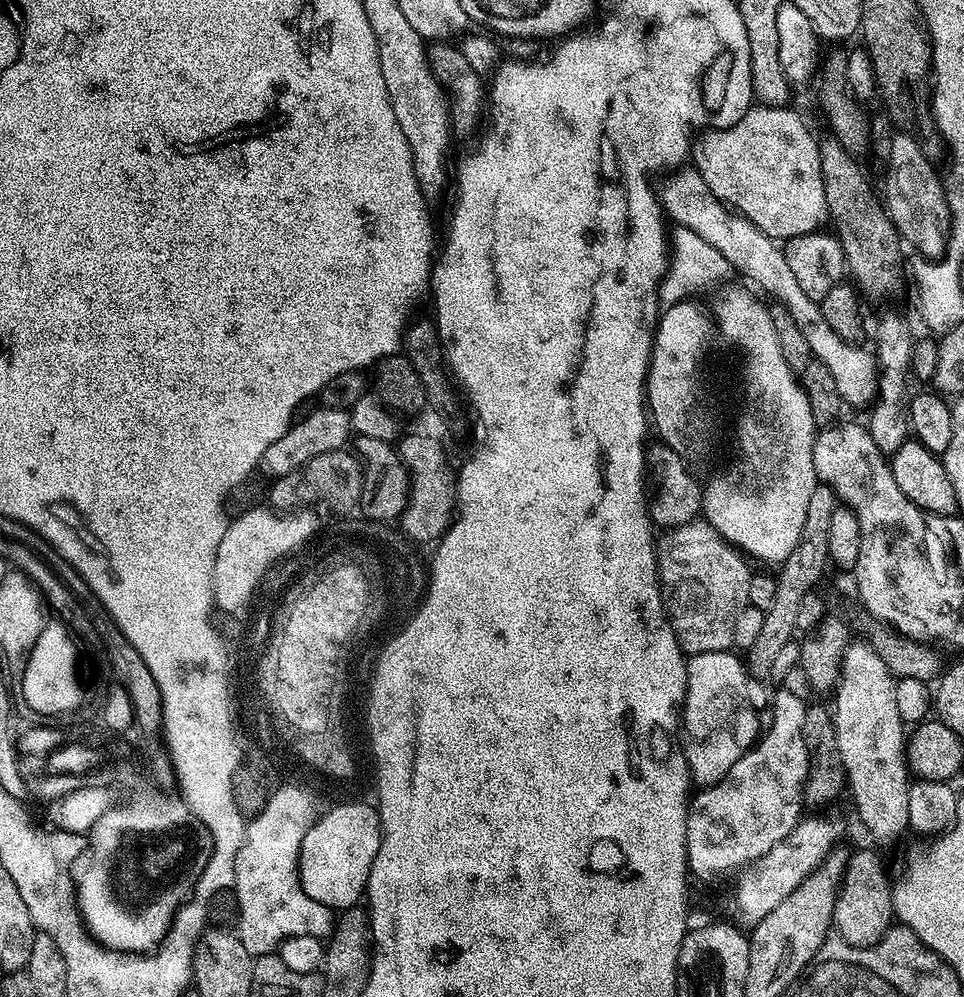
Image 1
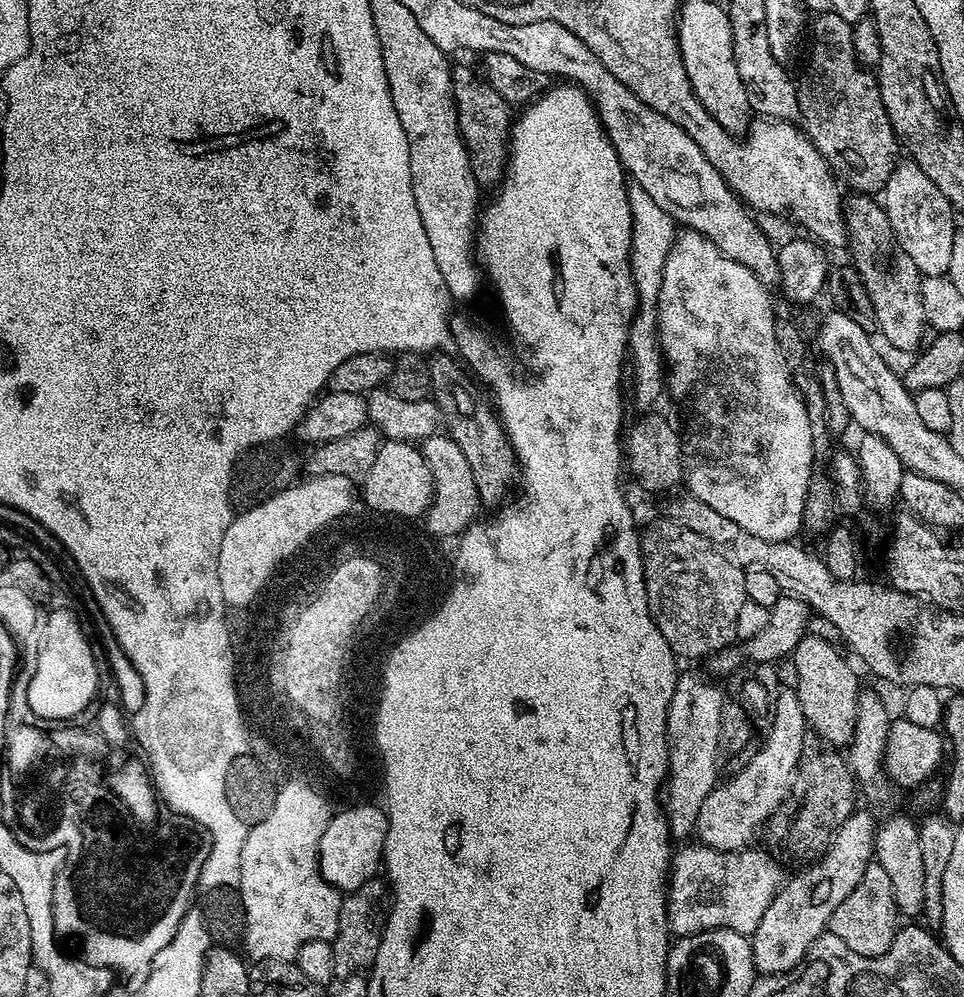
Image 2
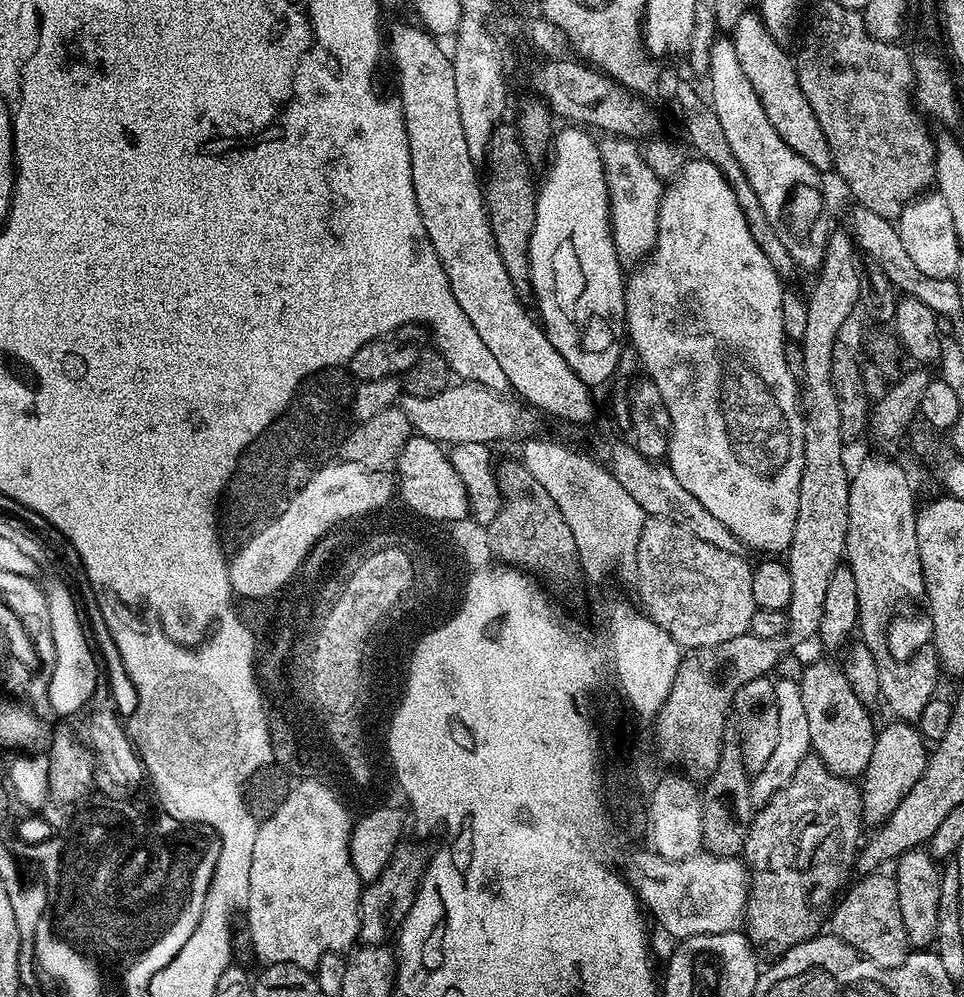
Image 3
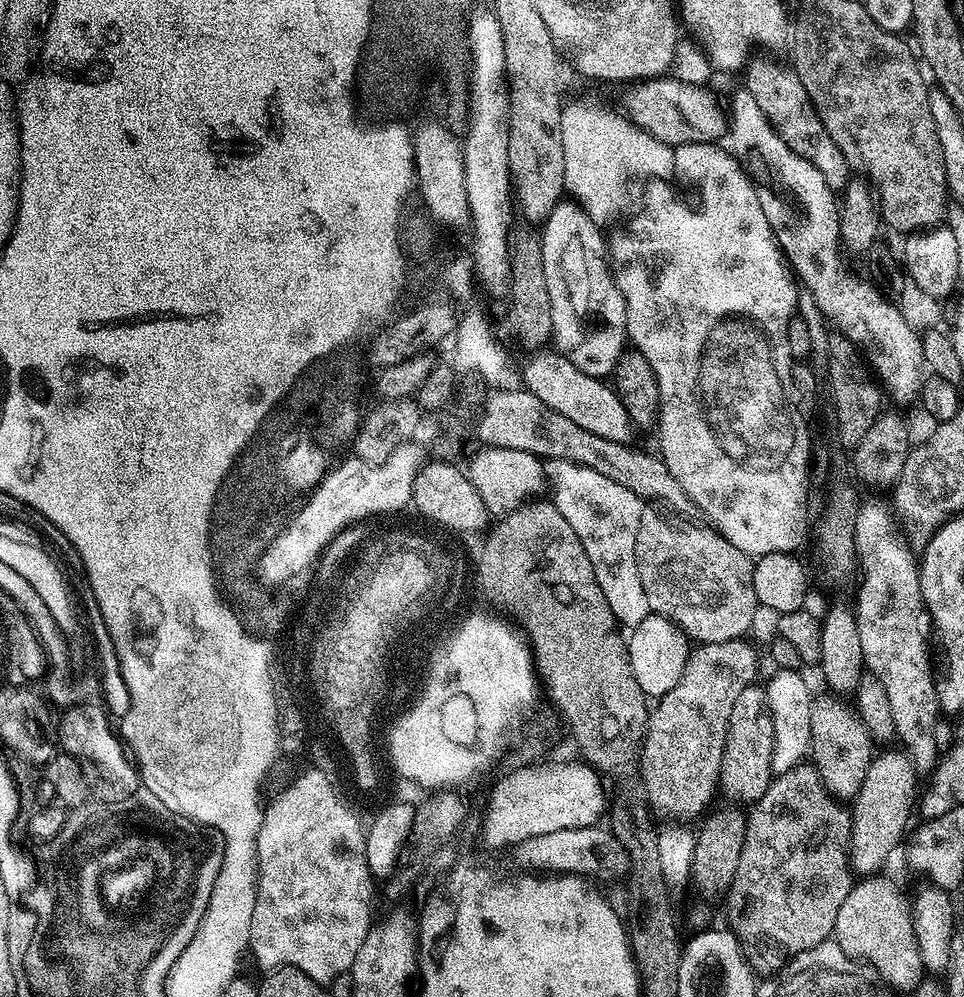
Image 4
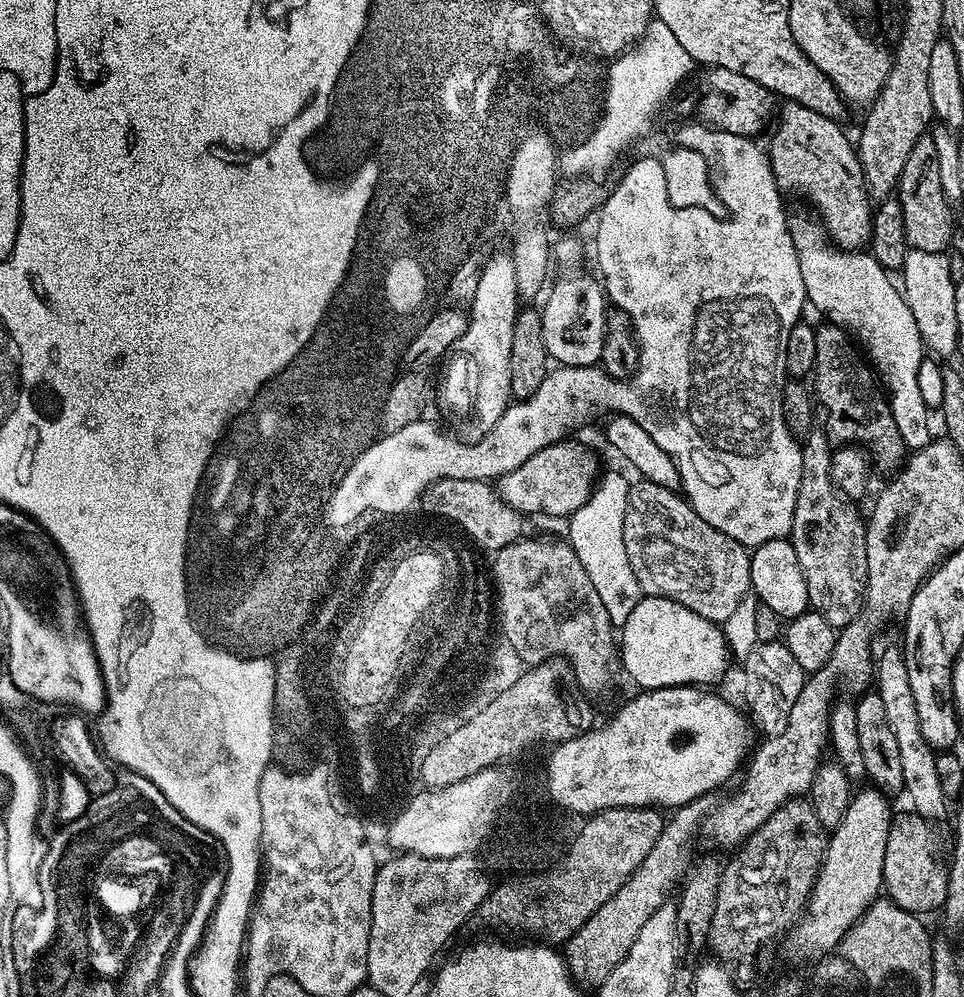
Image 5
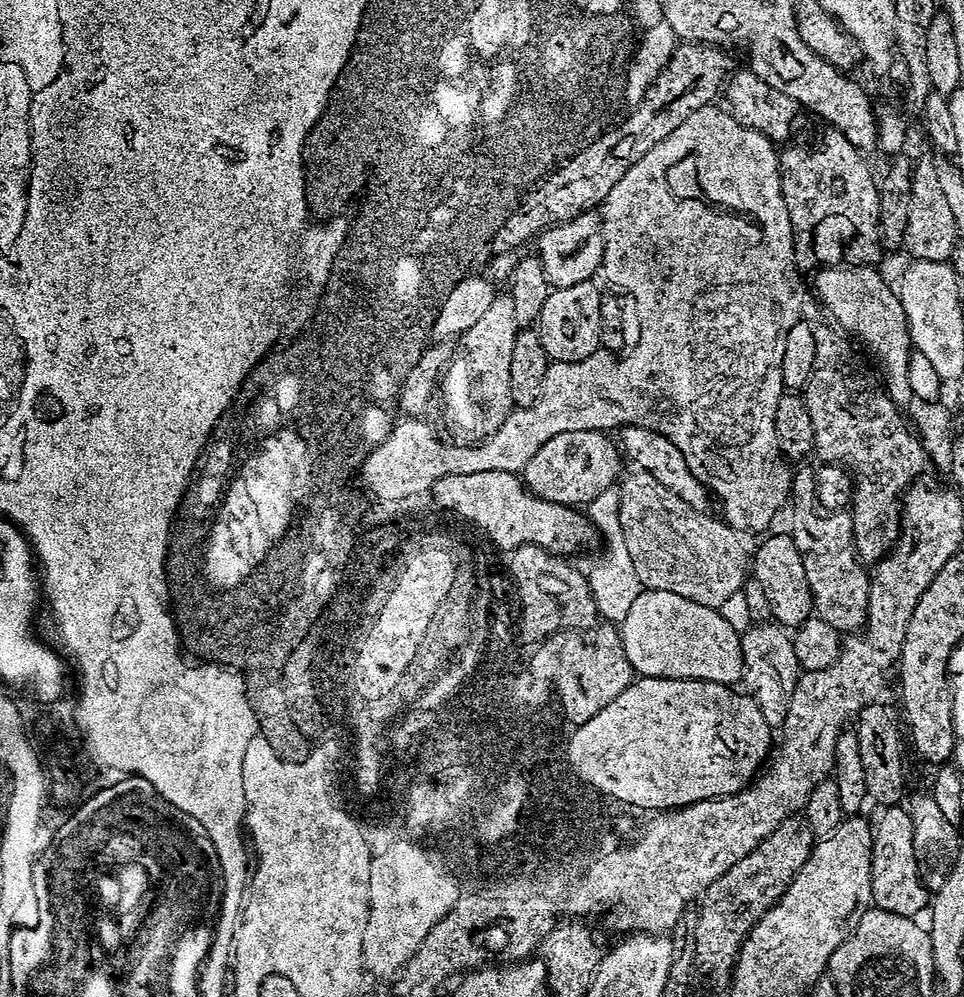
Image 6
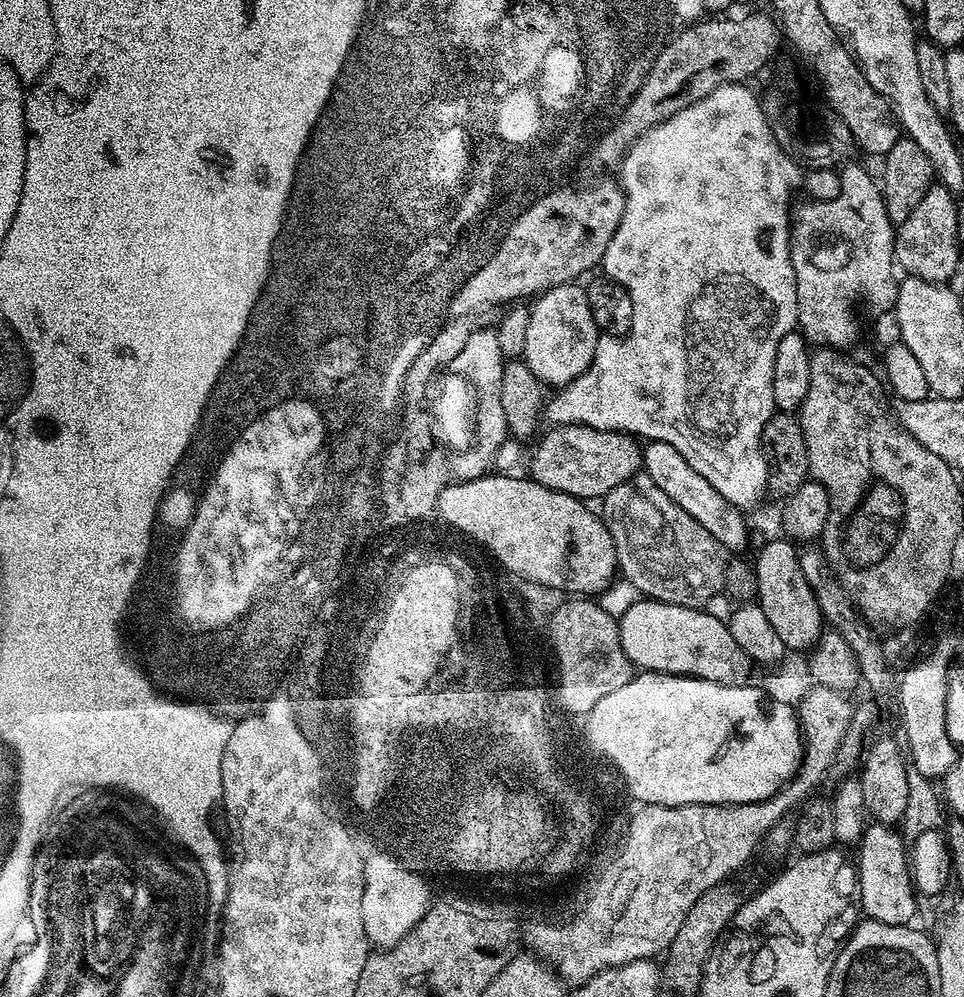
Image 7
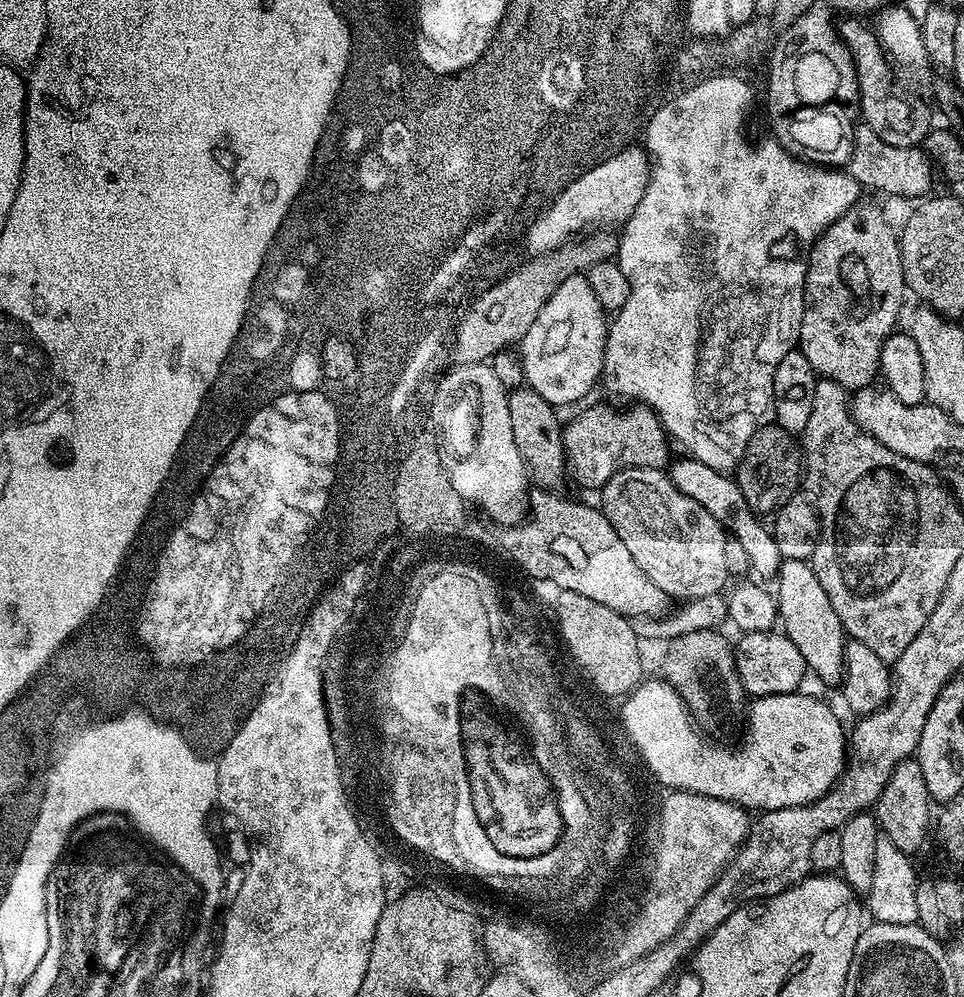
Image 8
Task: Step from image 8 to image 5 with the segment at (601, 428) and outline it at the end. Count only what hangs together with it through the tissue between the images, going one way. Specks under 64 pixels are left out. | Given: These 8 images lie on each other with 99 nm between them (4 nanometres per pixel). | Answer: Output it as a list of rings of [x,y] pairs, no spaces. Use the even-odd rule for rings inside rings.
[[[565,438],[526,458],[518,470],[510,470],[510,474],[499,477],[498,491],[504,503],[521,514],[545,512],[548,516],[568,518],[591,498],[597,484],[595,454],[586,445]]]

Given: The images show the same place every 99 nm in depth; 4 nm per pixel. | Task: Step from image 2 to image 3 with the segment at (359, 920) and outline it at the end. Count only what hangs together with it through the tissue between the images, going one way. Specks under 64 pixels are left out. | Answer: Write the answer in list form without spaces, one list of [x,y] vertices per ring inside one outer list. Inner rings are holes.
[[[400,840],[396,844],[390,862],[383,868],[382,874],[373,877],[361,889],[359,900],[360,934],[359,939],[365,945],[378,946],[387,943],[399,931],[401,922],[410,912],[420,880],[427,868],[424,858],[410,858],[414,846],[408,846],[406,841]]]

